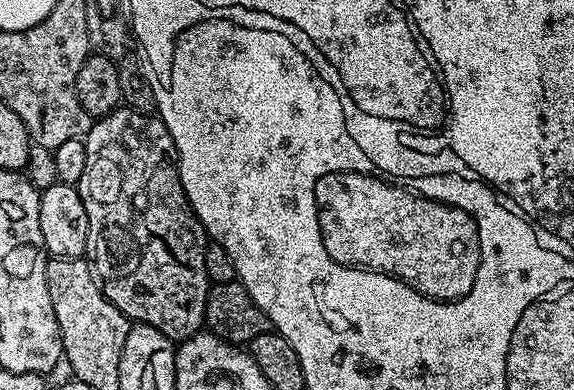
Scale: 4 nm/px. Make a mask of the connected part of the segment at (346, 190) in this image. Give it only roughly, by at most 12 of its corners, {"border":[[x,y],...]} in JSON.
{"border":[[364,170],[312,193],[337,264],[456,302],[476,219]]}

